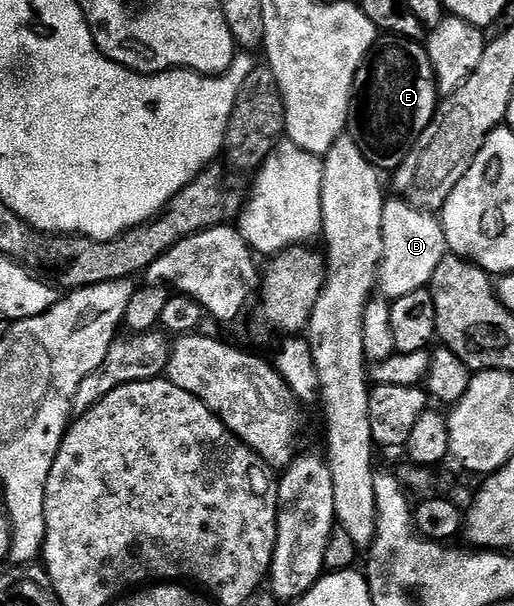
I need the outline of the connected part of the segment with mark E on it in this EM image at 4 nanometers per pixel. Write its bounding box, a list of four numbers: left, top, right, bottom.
[348,36,439,172]

